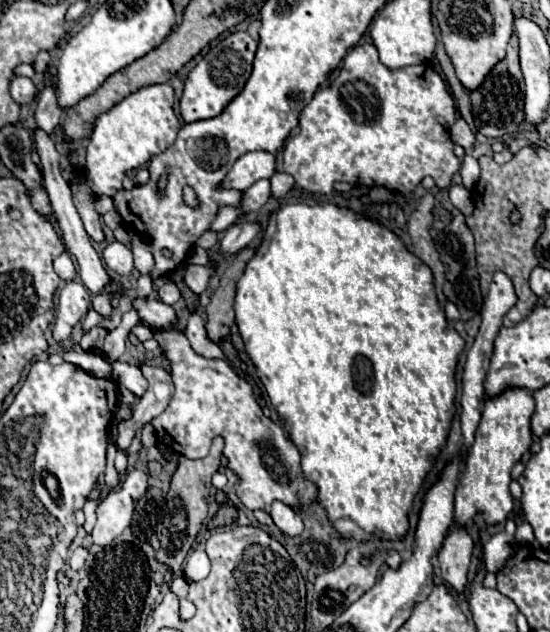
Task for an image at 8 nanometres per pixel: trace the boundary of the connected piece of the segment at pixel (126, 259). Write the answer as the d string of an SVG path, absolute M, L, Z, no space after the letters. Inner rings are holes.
M110 243L104 253L104 263L108 265L108 269L112 269L118 275L130 275L134 271L134 261L132 261L132 251L130 247L126 247L124 243Z

